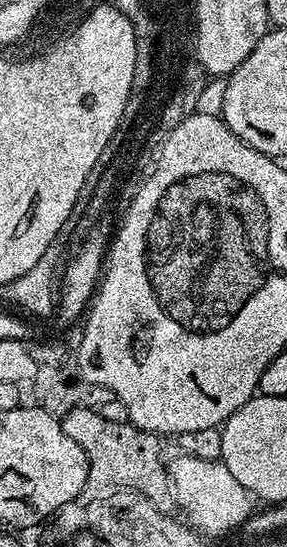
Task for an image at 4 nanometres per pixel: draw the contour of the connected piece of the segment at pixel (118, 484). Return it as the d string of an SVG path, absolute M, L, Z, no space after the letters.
M73 409L61 418L64 435L72 439L84 451L88 459L88 479L84 483L84 491L80 498L83 506L92 503L92 499L100 499L115 491L128 490L144 495L157 509L166 509L172 501L172 482L167 462L162 462L162 449L158 446L159 438L152 433L144 433L129 421L112 423L112 419L104 419L98 409Z

